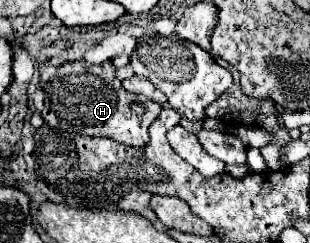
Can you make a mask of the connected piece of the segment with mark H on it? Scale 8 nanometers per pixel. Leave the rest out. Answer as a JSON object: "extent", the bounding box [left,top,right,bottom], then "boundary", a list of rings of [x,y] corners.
{"extent":[44,60,162,148],"boundary":[[[84,60],[66,62],[56,68],[54,76],[44,84],[44,122],[60,132],[82,134],[82,136],[102,136],[112,138],[120,144],[128,144],[134,148],[144,148],[148,144],[148,126],[158,118],[162,106],[152,100],[144,100],[146,112],[136,116],[130,112],[130,104],[138,100],[122,88],[122,82],[116,78],[116,68],[112,62],[104,62],[100,66],[88,64]]]}

